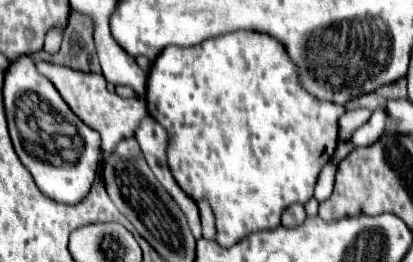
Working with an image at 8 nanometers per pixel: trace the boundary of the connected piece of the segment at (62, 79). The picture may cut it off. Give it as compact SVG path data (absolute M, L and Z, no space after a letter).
M51 62L36 63L38 72L43 76L47 76L53 86L59 90L59 94L63 96L65 102L69 102L71 110L93 130L97 130L101 134L101 150L105 152L105 156L111 156L111 152L115 150L115 146L123 140L123 138L133 138L135 130L139 128L141 120L149 116L147 112L147 102L141 98L121 98L115 92L107 90L107 82L105 76L99 72L81 72L81 70L71 70L67 66L57 66Z

